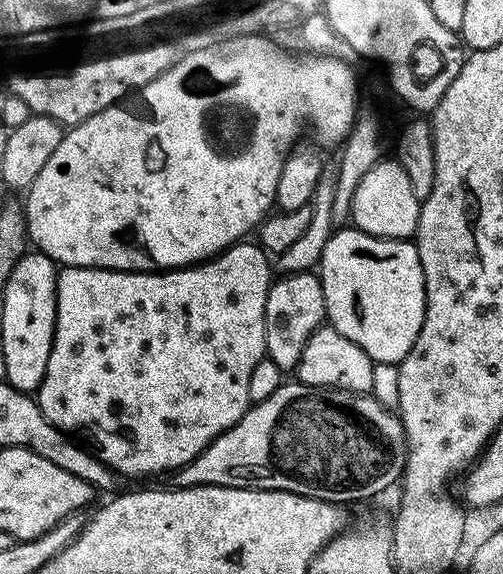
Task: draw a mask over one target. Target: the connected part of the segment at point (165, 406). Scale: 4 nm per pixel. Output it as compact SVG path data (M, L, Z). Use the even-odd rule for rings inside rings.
M241 240L232 246L227 246L221 254L213 254L207 262L201 262L194 266L186 266L179 270L157 270L149 272L147 270L102 270L98 266L64 266L56 276L56 331L54 332L54 340L50 348L50 360L46 360L46 372L42 376L42 384L34 392L36 402L42 408L42 416L46 416L46 420L50 420L50 424L54 424L59 430L64 431L69 436L80 436L76 434L85 434L88 437L87 445L94 451L98 460L102 460L102 464L106 464L117 475L128 478L152 478L155 474L168 474L181 470L186 464L190 464L190 460L197 458L206 447L222 432L229 430L234 424L238 424L238 420L242 420L242 416L250 405L248 397L250 396L250 372L254 372L254 364L258 364L265 358L264 349L266 348L266 324L264 317L266 316L266 296L268 290L272 287L274 281L274 266L270 261L269 255L255 241Z

